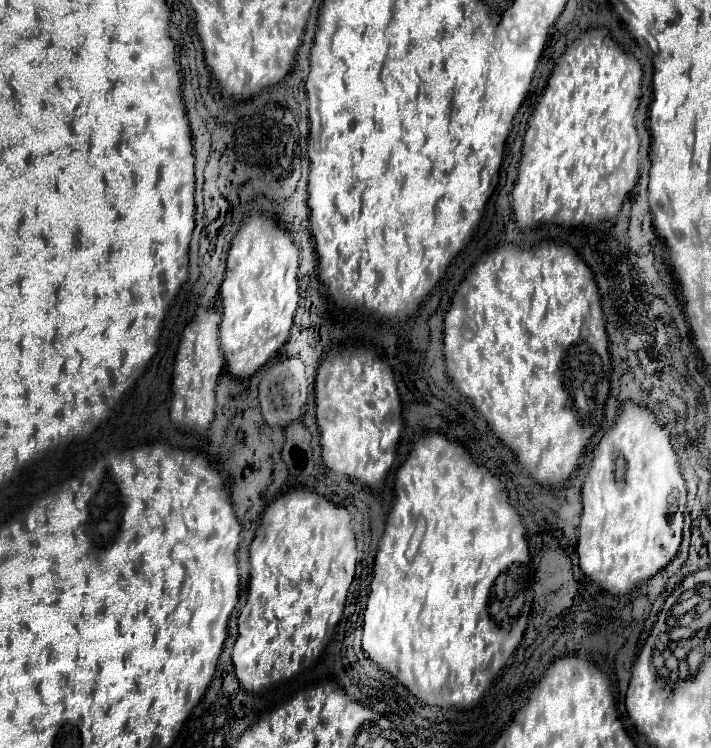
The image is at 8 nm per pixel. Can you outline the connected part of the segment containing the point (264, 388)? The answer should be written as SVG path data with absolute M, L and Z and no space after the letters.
M287 358L285 362L271 368L267 374L263 374L263 380L259 384L259 402L263 418L269 426L287 426L291 422L297 422L307 412L309 402L309 384L305 382L305 366L297 358Z

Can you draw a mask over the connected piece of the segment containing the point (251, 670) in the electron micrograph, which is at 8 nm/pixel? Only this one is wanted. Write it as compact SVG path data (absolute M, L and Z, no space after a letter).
M299 488L291 490L277 500L273 500L263 516L261 526L249 546L251 556L251 580L247 604L239 614L239 638L233 646L233 664L239 684L247 692L259 692L291 674L305 670L315 662L337 622L341 620L349 586L355 576L357 550L353 534L353 518L343 506L335 506L323 496Z

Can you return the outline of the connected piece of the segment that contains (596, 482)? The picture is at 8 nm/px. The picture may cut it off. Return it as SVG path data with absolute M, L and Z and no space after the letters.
M633 402L623 406L615 426L601 438L581 487L583 508L577 554L583 574L605 592L615 596L629 594L637 584L651 580L675 558L681 542L685 510L679 504L681 462L677 464L675 458L675 448L671 448L671 440L667 440L667 430L663 430L651 410Z

